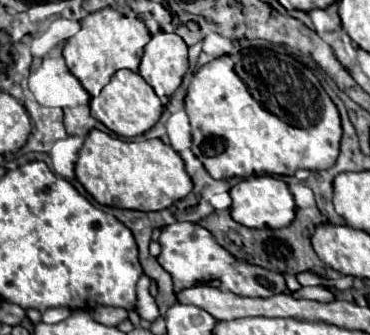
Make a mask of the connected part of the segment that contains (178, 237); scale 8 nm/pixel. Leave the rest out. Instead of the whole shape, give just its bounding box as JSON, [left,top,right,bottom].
[157,222,287,298]

